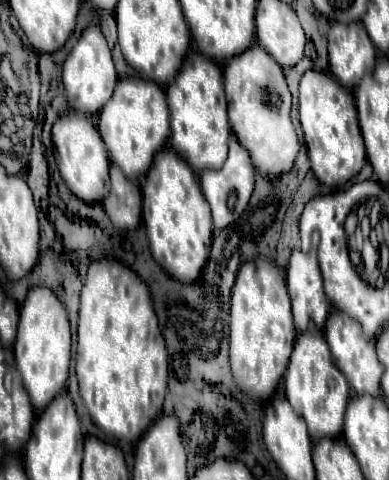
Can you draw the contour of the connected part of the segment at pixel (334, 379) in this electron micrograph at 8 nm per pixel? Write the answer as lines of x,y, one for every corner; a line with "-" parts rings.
309,327
305,333
297,335
291,361
287,365
283,391
293,405
293,409
303,415
313,441
321,437
339,437
343,429
343,413
349,399
349,385
339,367
333,365
325,335
317,327

